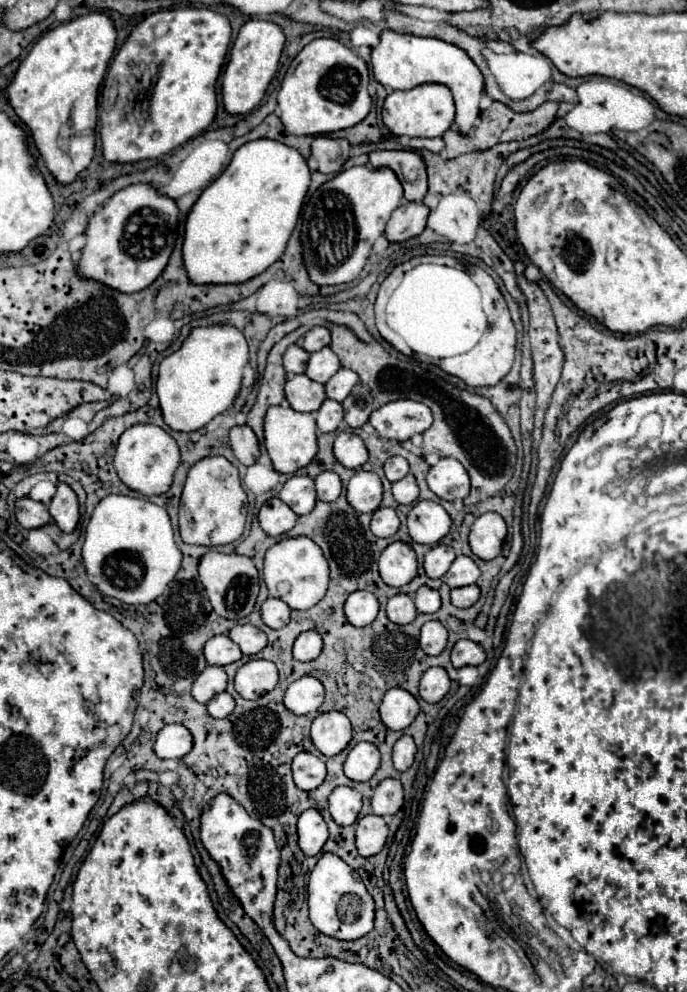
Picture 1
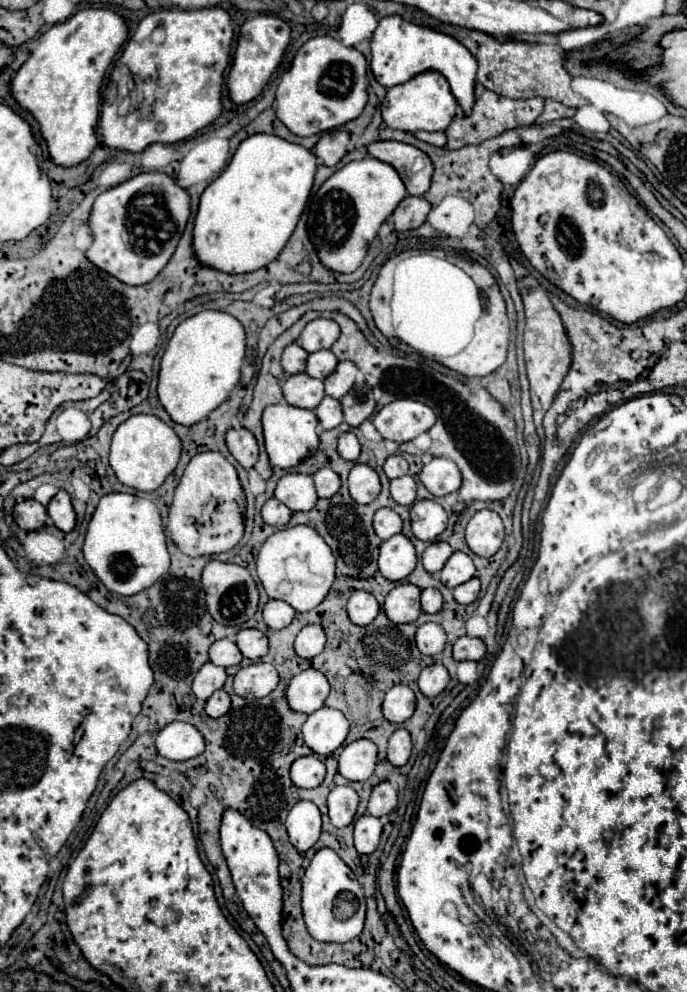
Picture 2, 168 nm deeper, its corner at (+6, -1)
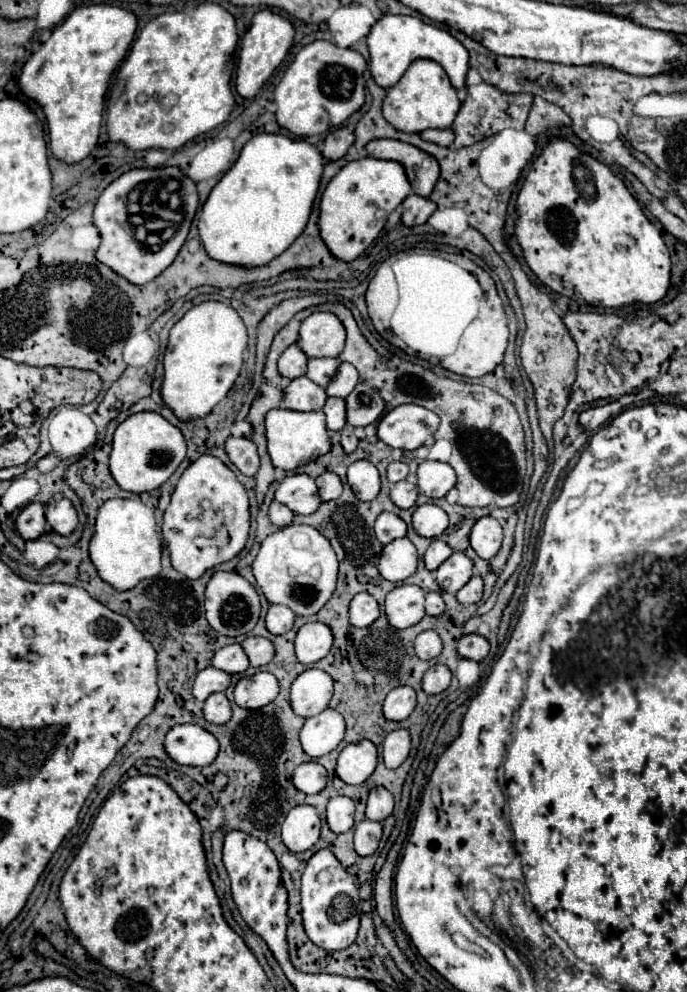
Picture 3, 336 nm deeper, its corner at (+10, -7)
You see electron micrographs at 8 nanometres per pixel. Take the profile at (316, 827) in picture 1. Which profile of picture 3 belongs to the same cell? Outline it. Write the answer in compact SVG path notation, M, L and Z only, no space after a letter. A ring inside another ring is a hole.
M311 805L293 807L281 827L281 839L289 851L299 853L311 849L319 841L321 819Z

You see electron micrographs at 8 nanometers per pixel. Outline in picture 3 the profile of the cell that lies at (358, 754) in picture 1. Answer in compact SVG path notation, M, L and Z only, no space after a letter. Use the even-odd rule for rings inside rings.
M369 739L347 745L337 759L337 777L349 785L363 785L377 765L377 749Z

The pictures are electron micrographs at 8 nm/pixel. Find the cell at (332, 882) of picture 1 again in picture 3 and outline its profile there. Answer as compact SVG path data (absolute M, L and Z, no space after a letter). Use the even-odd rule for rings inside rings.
M329 849L317 851L307 861L301 883L301 905L305 933L317 947L337 951L349 947L355 941L361 917L359 889L353 883L353 877L349 877L347 869L337 861L337 857Z

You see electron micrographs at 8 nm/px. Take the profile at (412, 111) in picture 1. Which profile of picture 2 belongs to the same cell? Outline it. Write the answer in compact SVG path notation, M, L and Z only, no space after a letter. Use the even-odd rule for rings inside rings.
M425 71L425 73L409 79L407 83L387 89L385 99L381 101L383 121L391 129L399 129L399 131L407 131L407 133L443 131L455 117L455 111L457 111L457 101L449 89L449 83L441 73L435 73L435 71Z

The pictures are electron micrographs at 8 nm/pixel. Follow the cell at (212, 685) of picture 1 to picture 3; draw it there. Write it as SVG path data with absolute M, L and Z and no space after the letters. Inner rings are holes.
M207 667L207 669L197 673L195 683L193 683L193 695L199 701L205 701L211 693L225 691L229 687L229 683L231 683L231 675L229 673L213 669L213 667Z

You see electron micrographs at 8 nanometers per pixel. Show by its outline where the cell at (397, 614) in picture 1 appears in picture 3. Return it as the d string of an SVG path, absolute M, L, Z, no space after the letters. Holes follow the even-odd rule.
M397 585L385 599L385 615L395 629L407 629L425 617L425 593L419 585Z

